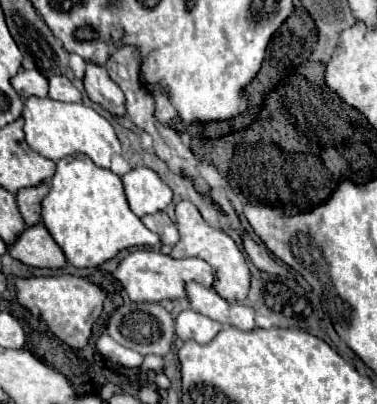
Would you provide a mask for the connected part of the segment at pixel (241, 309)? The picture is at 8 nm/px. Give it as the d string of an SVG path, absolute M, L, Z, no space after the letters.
M189 283L187 299L189 299L193 311L207 315L213 321L237 327L241 331L253 331L257 327L255 311L251 307L241 305L241 303L231 303L231 301L219 297L209 287L203 287L199 283Z

